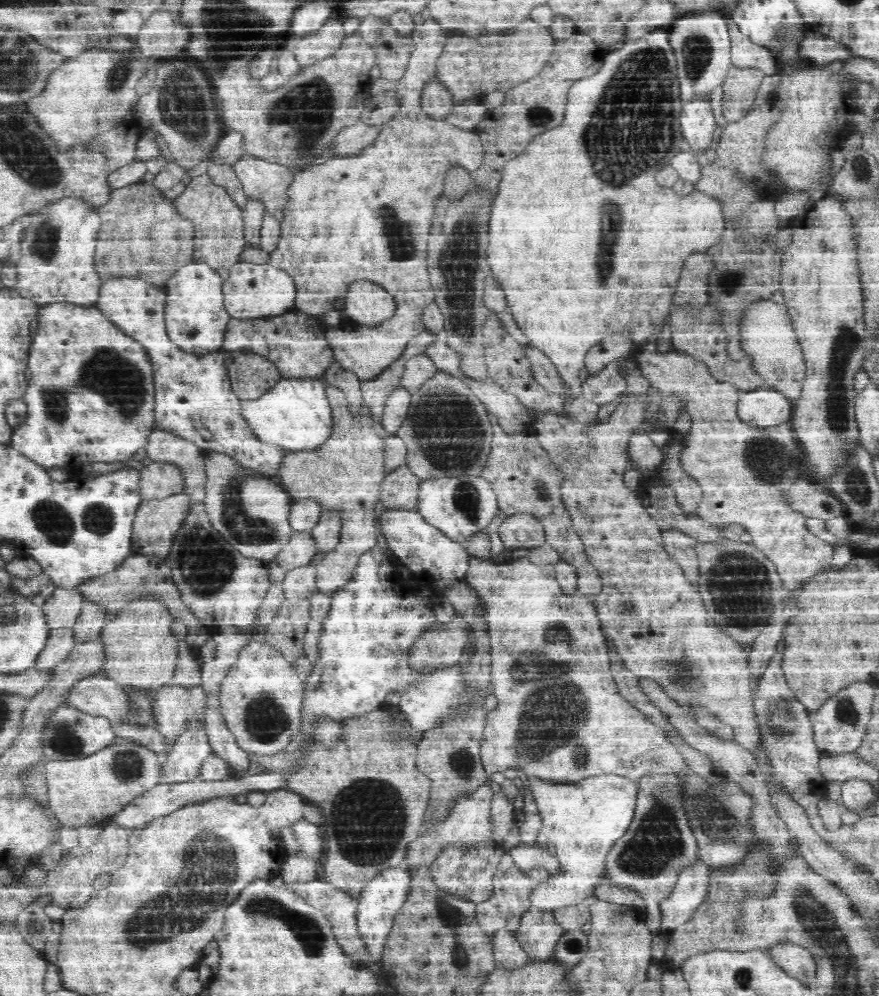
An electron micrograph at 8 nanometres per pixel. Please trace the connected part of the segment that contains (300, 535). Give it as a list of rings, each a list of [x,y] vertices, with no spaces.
[[[293,530],[290,542],[280,551],[275,561],[284,571],[289,571],[299,566],[312,565],[312,558],[318,555],[318,551],[320,547],[312,535],[312,530]]]

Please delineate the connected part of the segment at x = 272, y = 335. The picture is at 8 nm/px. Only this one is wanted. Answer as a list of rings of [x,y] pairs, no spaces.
[[[295,307],[277,315],[247,319],[232,317],[223,350],[240,350],[265,356],[274,361],[284,379],[323,380],[326,372],[336,364],[326,332],[320,318]]]

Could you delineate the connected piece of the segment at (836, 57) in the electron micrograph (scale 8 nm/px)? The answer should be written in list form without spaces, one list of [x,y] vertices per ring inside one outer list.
[[[815,32],[808,34],[802,42],[802,56],[812,60],[817,65],[827,65],[830,62],[850,62],[859,58],[849,46],[836,42],[830,37],[814,36]]]

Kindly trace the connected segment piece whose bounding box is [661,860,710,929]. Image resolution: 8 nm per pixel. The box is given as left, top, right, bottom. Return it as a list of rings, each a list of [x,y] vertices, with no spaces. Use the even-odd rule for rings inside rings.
[[[700,860],[694,868],[681,876],[681,884],[675,894],[662,904],[661,924],[671,929],[688,920],[706,895],[710,868]]]

